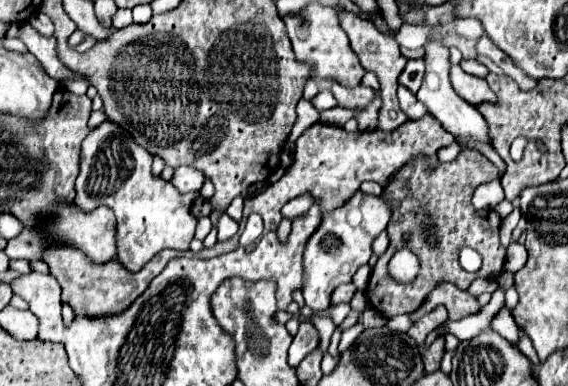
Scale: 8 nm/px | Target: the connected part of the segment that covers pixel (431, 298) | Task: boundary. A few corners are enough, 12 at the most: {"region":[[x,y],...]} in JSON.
{"region":[[439,284],[411,322],[437,306],[447,308],[449,320],[477,314],[477,298],[451,284]]}

